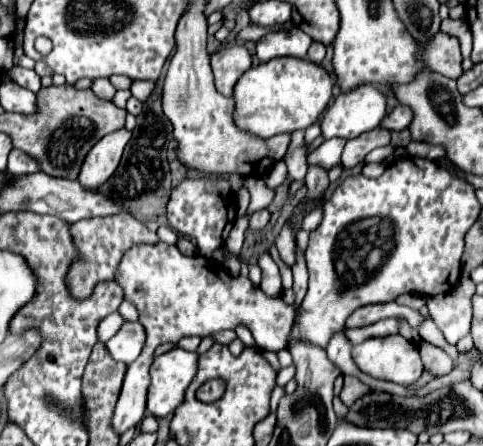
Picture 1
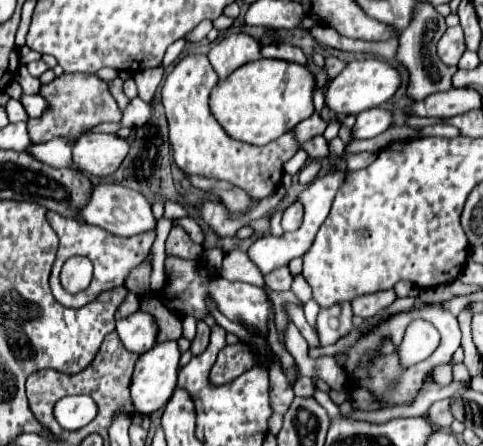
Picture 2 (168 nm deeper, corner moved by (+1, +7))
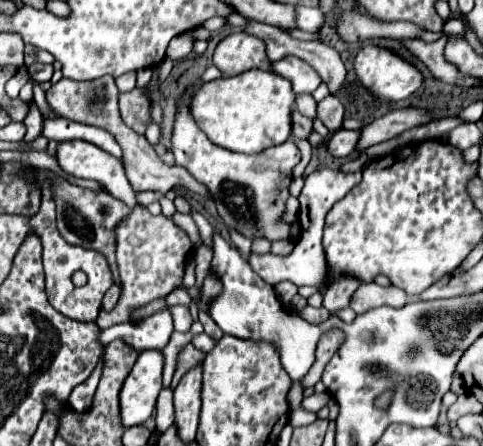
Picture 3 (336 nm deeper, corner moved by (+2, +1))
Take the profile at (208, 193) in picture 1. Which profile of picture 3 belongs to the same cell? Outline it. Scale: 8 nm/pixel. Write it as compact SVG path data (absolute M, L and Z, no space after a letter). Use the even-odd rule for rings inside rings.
M231 229L229 233L233 245L239 250L245 261L248 262L252 246L251 240L247 239L240 233L237 233L237 231L235 231L234 229Z

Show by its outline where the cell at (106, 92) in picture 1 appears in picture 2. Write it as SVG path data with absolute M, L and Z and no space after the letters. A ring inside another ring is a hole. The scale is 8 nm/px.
M116 77L116 79L112 79L110 83L108 83L108 89L110 89L110 93L112 93L112 97L118 101L118 105L124 109L126 105L128 105L128 99L126 99L126 95L122 93L122 79L120 77Z

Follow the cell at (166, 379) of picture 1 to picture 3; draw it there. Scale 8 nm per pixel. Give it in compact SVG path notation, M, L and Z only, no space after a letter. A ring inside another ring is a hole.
M141 351L119 395L121 423L125 429L141 425L151 417L161 391L161 373L161 351Z

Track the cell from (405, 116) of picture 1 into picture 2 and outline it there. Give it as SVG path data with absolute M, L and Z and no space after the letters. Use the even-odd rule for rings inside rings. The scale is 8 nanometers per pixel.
M374 107L358 115L356 125L352 127L352 133L356 139L370 139L374 135L380 135L394 123L394 115L388 109Z

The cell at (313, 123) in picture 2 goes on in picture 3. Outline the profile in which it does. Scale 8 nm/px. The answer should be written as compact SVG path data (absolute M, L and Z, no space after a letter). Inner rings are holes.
M297 95L297 99L295 99L295 107L303 113L303 115L307 115L309 119L315 119L315 115L317 115L317 103L315 103L315 99L311 97L311 95Z

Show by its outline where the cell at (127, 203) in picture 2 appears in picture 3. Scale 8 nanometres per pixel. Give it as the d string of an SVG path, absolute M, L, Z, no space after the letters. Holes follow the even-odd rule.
M133 209L133 213L121 221L115 229L117 235L117 265L123 281L123 293L117 307L111 313L101 311L97 317L97 327L107 329L111 325L129 321L129 313L137 307L143 307L155 299L167 297L173 289L183 283L185 261L191 255L191 241L183 229L179 229L173 221L159 215L153 217L147 211Z

